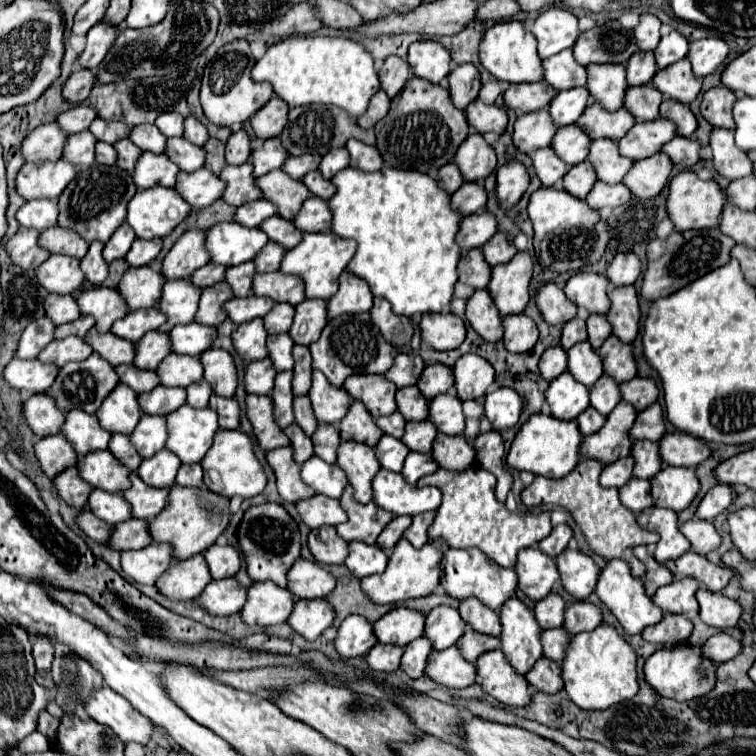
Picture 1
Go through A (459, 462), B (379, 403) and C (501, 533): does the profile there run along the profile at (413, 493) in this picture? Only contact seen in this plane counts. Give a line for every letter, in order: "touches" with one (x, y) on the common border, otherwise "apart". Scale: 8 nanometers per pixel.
A: apart
B: apart
C: touches (434, 486)

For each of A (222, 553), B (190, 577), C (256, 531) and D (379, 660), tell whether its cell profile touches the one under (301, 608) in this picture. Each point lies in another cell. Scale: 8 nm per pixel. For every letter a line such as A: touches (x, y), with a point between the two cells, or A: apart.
A: apart
B: apart
C: apart
D: apart

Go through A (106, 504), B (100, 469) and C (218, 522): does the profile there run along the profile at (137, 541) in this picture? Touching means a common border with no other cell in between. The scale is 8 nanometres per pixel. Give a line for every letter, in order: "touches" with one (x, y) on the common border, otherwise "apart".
A: touches (121, 522)
B: apart
C: touches (148, 532)

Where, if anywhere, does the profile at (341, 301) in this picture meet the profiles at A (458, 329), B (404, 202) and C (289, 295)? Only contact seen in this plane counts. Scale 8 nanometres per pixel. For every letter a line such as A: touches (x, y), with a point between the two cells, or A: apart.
A: apart
B: touches (363, 281)
C: apart

